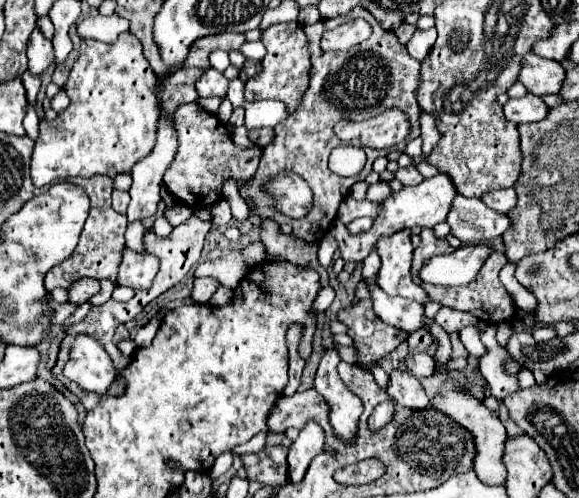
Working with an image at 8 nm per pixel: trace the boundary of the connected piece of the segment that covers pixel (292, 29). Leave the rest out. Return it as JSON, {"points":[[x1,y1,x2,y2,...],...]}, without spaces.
{"points":[[285,22,273,24,263,32,261,42,267,48,263,62,263,72,245,84,245,100,281,100,291,110,295,110,301,102,303,92,309,87,309,73,311,69,310,52,307,50,307,38,303,26,299,22]]}

